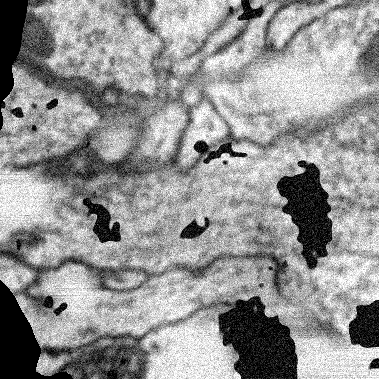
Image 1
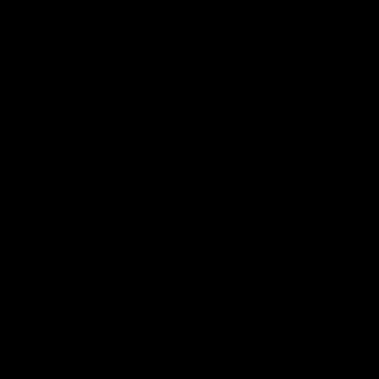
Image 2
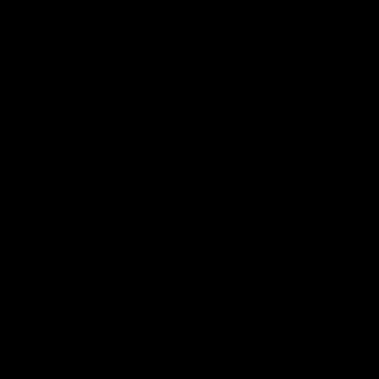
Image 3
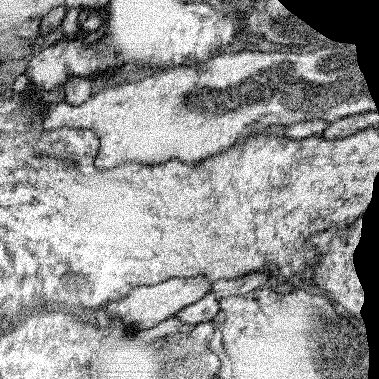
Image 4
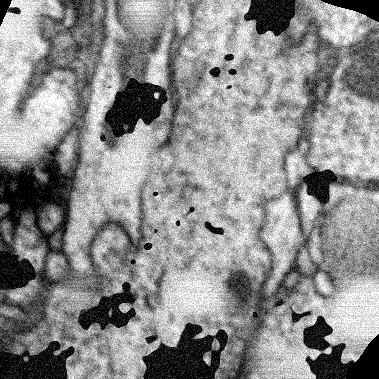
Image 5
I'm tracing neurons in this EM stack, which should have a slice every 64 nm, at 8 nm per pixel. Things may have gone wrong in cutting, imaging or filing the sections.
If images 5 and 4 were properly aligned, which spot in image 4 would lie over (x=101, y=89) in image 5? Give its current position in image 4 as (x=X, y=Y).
(x=216, y=70)

